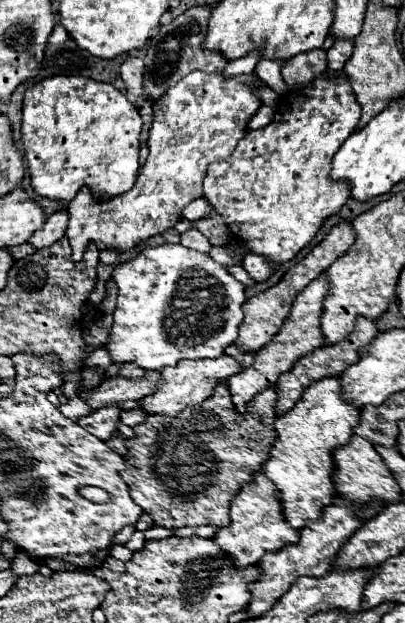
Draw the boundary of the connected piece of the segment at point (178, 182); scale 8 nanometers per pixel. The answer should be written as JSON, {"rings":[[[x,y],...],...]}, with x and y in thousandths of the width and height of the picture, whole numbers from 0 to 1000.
{"rings":[[[474,116],[454,122],[430,141],[415,144],[395,164],[375,164],[380,173],[380,199],[370,205],[370,225],[365,225],[365,257],[356,270],[346,273],[346,283],[326,305],[311,311],[296,311],[277,321],[232,321],[227,308],[217,302],[198,305],[188,318],[168,327],[168,366],[163,382],[178,395],[178,421],[198,421],[217,392],[232,388],[242,401],[291,401],[311,404],[326,401],[351,385],[365,385],[370,379],[400,376],[405,369],[425,366],[449,350],[449,334],[469,327],[474,321],[494,318],[499,311],[499,289],[509,279],[509,270],[519,260],[533,260],[543,254],[563,254],[573,241],[583,238],[588,225],[602,222],[607,199],[622,189],[622,183],[642,173],[642,161],[627,151],[622,138],[607,138],[612,132],[637,128],[632,119],[617,122],[583,122],[583,125],[548,125],[548,119],[519,119],[519,122],[489,122],[489,116]]]}

